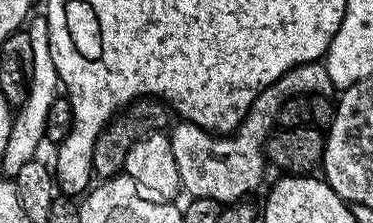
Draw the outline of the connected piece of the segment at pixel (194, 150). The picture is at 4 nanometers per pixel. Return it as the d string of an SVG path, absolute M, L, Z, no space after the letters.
M323 62L294 66L282 74L250 106L246 118L231 134L207 132L187 122L171 125L168 141L174 150L174 163L178 165L181 189L189 197L216 199L223 206L248 198L248 195L264 180L266 157L264 146L278 124L280 107L292 96L305 98L314 95L331 97L334 89L332 79Z

